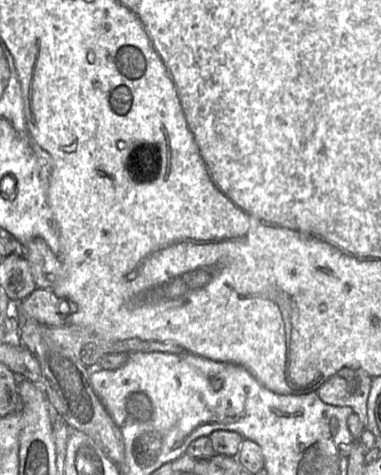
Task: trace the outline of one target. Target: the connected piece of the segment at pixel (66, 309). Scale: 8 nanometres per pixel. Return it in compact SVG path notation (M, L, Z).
M38 288L23 299L19 305L13 304L13 310L15 307L20 307L20 310L22 309L27 316L46 326L62 327L66 324L66 316L70 313L70 306L66 299L58 298L51 290Z

